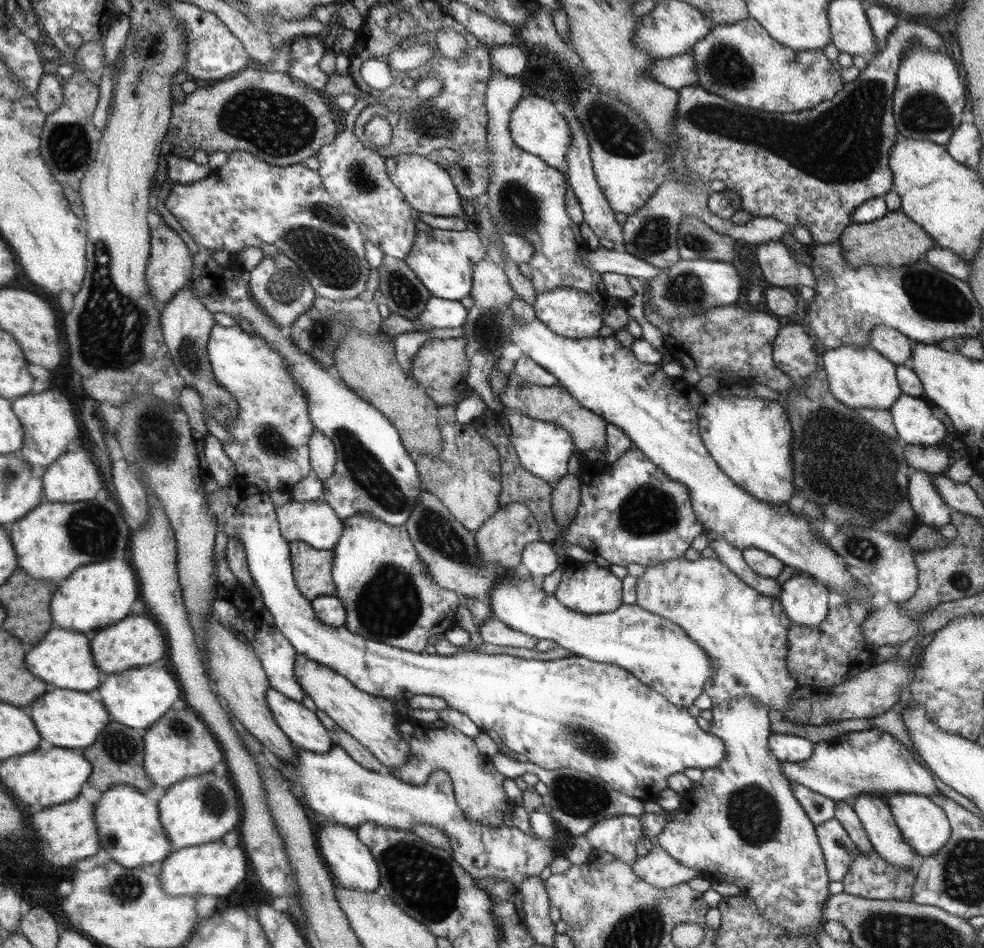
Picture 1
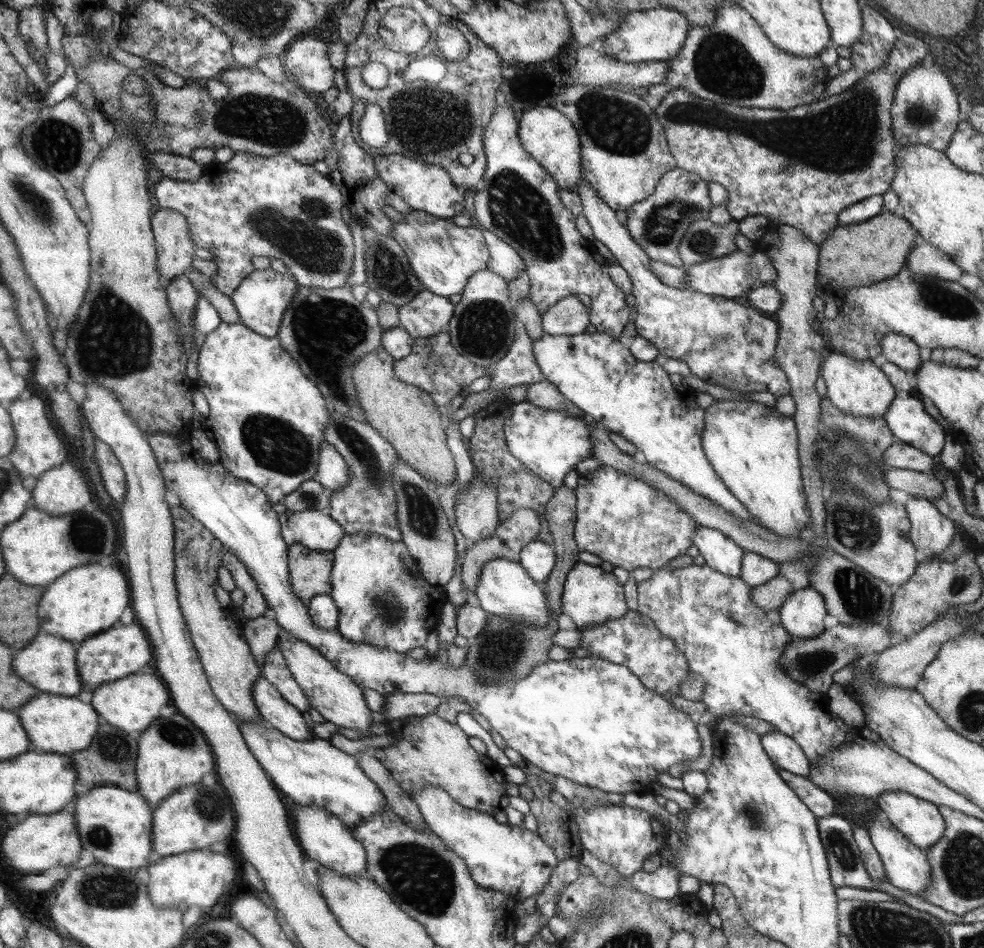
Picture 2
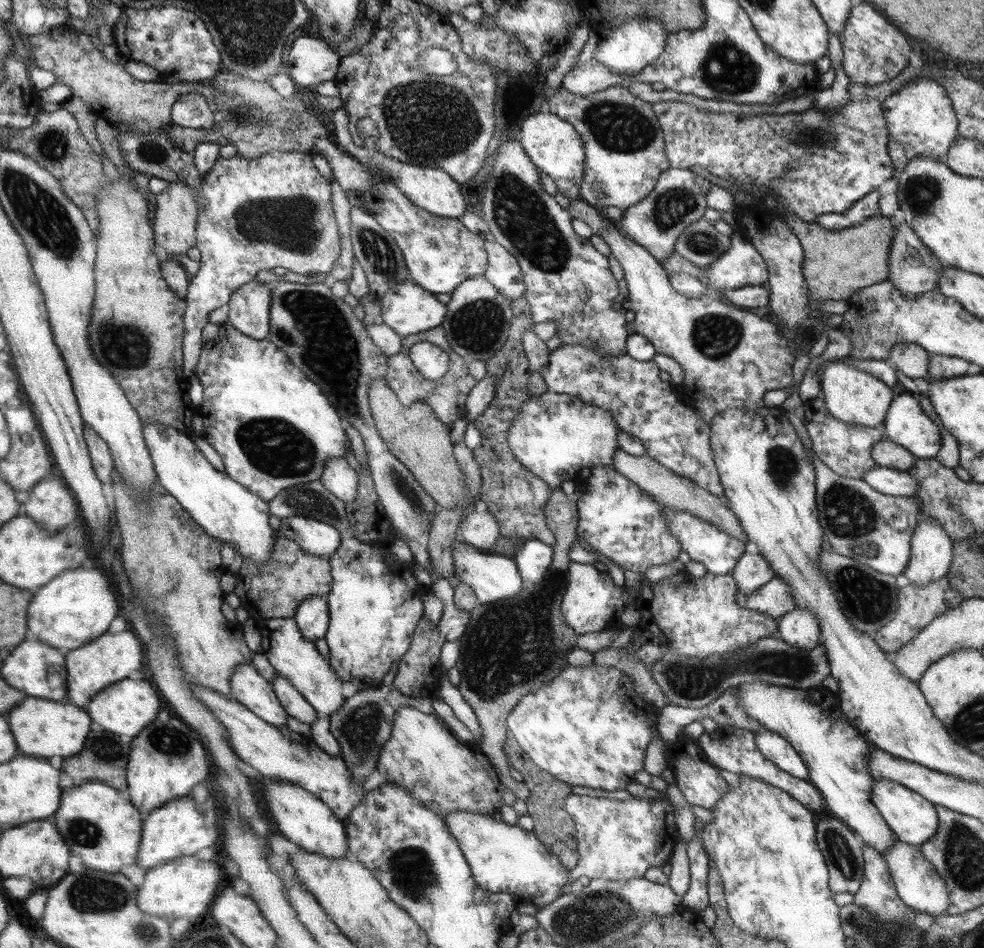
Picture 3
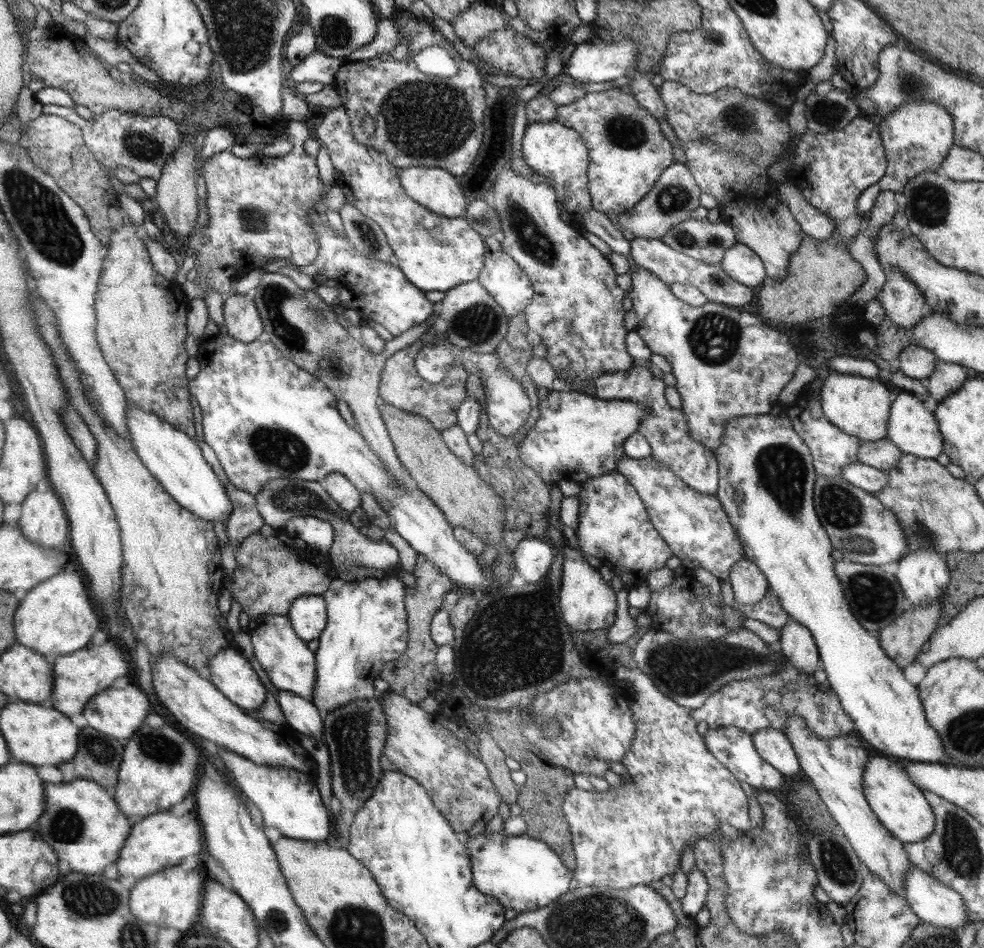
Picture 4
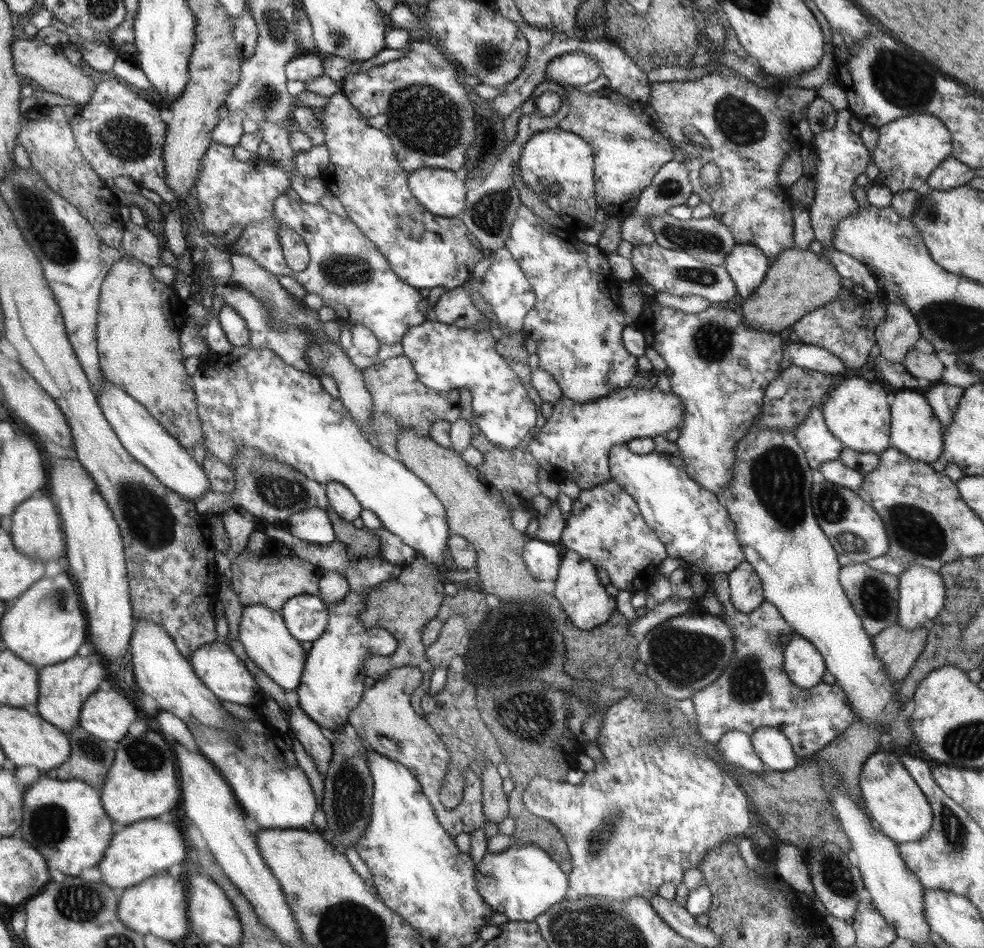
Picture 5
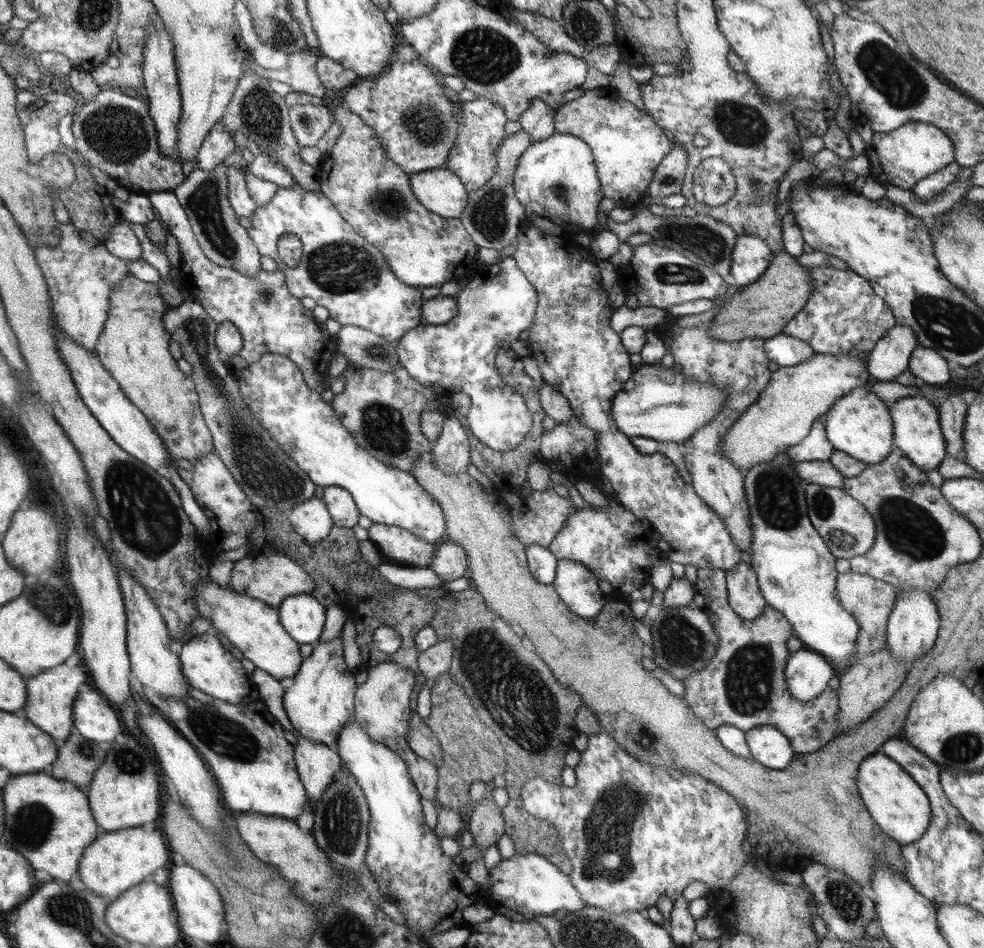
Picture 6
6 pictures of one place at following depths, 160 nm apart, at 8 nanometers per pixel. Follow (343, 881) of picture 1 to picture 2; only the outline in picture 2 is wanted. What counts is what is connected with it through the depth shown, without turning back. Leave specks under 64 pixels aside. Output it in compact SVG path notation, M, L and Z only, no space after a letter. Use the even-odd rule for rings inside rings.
M290 803L290 806L292 806L292 819L296 819L296 838L299 838L300 846L306 856L343 875L356 876L366 872L367 851L363 843L354 837L351 827L346 828L342 820L330 811L318 808L319 806L302 806L296 803Z

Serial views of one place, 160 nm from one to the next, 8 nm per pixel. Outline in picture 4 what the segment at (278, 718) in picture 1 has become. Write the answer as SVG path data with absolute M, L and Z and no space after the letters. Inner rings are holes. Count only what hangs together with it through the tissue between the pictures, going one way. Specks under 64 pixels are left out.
M236 648L222 649L210 658L210 680L236 706L258 710L266 698L266 687L250 665L250 660L238 654Z

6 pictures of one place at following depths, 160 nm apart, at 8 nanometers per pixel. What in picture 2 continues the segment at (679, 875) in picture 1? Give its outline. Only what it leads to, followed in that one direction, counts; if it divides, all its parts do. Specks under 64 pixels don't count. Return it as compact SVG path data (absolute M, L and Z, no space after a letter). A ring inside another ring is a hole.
M665 861L654 872L644 869L635 872L631 876L631 886L644 894L652 895L654 898L670 900L679 893L679 875L672 867L668 867L668 861Z

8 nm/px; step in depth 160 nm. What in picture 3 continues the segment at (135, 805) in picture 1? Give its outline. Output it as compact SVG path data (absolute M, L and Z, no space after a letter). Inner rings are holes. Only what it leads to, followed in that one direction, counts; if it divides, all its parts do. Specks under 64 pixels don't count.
M90 781L64 789L61 805L52 818L72 854L82 858L85 868L118 873L126 864L138 862L143 821L141 811L128 796L107 783Z

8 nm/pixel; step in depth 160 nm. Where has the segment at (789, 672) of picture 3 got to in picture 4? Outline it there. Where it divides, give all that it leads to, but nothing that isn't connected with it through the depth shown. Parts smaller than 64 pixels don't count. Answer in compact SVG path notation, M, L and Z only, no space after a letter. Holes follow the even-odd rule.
M652 626L637 640L633 651L638 669L650 676L665 695L689 710L700 708L710 695L730 682L774 676L784 666L792 666L782 652L745 627L731 630L716 640L708 637L682 640Z

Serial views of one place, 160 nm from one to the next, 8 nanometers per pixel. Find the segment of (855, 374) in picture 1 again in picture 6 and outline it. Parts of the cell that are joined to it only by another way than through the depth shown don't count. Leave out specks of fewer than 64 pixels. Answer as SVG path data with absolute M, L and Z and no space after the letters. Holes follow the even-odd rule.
M869 383L837 400L823 419L830 444L866 465L882 462L894 447L893 420L889 407L871 391Z

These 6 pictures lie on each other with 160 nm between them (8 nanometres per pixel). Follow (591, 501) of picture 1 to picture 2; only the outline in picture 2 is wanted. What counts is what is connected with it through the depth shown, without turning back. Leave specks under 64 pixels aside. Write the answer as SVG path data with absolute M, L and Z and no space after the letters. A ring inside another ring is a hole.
M606 465L592 473L579 473L575 497L578 499L575 542L579 551L597 554L602 561L614 567L622 567L629 572L636 568L662 569L670 560L686 555L693 546L693 536L699 524L666 494L656 490L651 483L635 478L635 475L624 474L622 470Z

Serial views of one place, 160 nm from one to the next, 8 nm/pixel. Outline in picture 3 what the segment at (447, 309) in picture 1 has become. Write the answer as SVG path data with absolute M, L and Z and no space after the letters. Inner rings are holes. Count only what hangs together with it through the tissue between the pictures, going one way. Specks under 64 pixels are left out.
M405 280L390 287L381 297L376 296L381 306L382 324L389 326L402 339L405 337L434 330L446 318L446 304L438 301L435 294L412 280Z

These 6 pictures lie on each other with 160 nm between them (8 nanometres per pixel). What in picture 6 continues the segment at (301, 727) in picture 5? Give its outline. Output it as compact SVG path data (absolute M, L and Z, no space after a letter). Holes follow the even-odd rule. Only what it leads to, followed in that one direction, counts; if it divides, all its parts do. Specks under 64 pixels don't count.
M296 735L295 762L299 777L307 794L315 805L327 792L328 785L343 767L335 747L329 747L319 742L312 742L310 738Z

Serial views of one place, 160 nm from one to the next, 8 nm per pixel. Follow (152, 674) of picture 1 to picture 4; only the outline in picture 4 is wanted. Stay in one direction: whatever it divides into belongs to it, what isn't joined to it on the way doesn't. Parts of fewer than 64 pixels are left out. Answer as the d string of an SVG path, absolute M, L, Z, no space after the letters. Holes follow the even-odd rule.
M128 686L128 688L120 688L120 690L108 687L87 702L82 714L86 718L86 724L94 730L102 732L106 736L116 736L116 740L124 740L124 738L128 740L150 717L150 700L146 693L136 686Z

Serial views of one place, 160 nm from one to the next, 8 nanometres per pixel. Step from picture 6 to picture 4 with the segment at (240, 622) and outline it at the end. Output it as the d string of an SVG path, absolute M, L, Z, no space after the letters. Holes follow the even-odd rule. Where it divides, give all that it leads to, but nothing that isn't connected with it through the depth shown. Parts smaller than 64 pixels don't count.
M263 614L254 617L246 631L252 641L254 656L272 684L279 690L290 690L313 702L318 680L318 668L314 668L314 652L306 646L306 641L296 634L288 615Z

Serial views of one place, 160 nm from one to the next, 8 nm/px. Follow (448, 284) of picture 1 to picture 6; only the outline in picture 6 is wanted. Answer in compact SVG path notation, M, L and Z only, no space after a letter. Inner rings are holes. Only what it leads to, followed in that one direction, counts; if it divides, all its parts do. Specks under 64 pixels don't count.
M340 98L332 102L335 121L343 133L318 166L320 192L383 253L394 273L408 286L440 288L450 280L474 276L480 261L479 247L463 222L442 218L420 203L411 190L411 175L389 157L375 128L348 110Z

